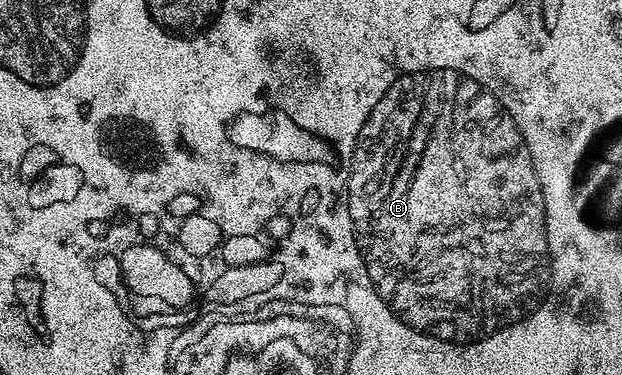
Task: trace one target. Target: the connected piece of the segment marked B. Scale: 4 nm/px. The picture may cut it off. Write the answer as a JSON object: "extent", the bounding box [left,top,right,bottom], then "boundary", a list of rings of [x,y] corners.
{"extent":[346,67,550,347],"boundary":[[[443,67],[441,69],[428,69],[425,73],[407,73],[391,83],[388,91],[380,99],[380,103],[376,103],[376,107],[368,115],[368,119],[358,136],[354,157],[350,161],[350,178],[346,184],[346,200],[350,207],[350,217],[354,220],[354,237],[358,240],[358,250],[362,252],[362,273],[366,273],[366,285],[370,285],[370,293],[374,293],[374,297],[378,297],[378,305],[382,305],[382,309],[386,309],[386,313],[390,313],[390,317],[394,317],[394,321],[398,321],[398,325],[402,325],[402,329],[410,329],[410,333],[415,333],[417,337],[426,337],[426,341],[452,343],[452,347],[464,347],[468,343],[479,341],[482,337],[489,337],[491,333],[503,329],[505,325],[511,325],[528,317],[533,309],[537,309],[546,300],[550,288],[550,248],[546,238],[546,212],[544,211],[542,188],[538,182],[530,152],[512,119],[512,115],[508,115],[504,106],[483,85],[476,83],[468,75]]]}

